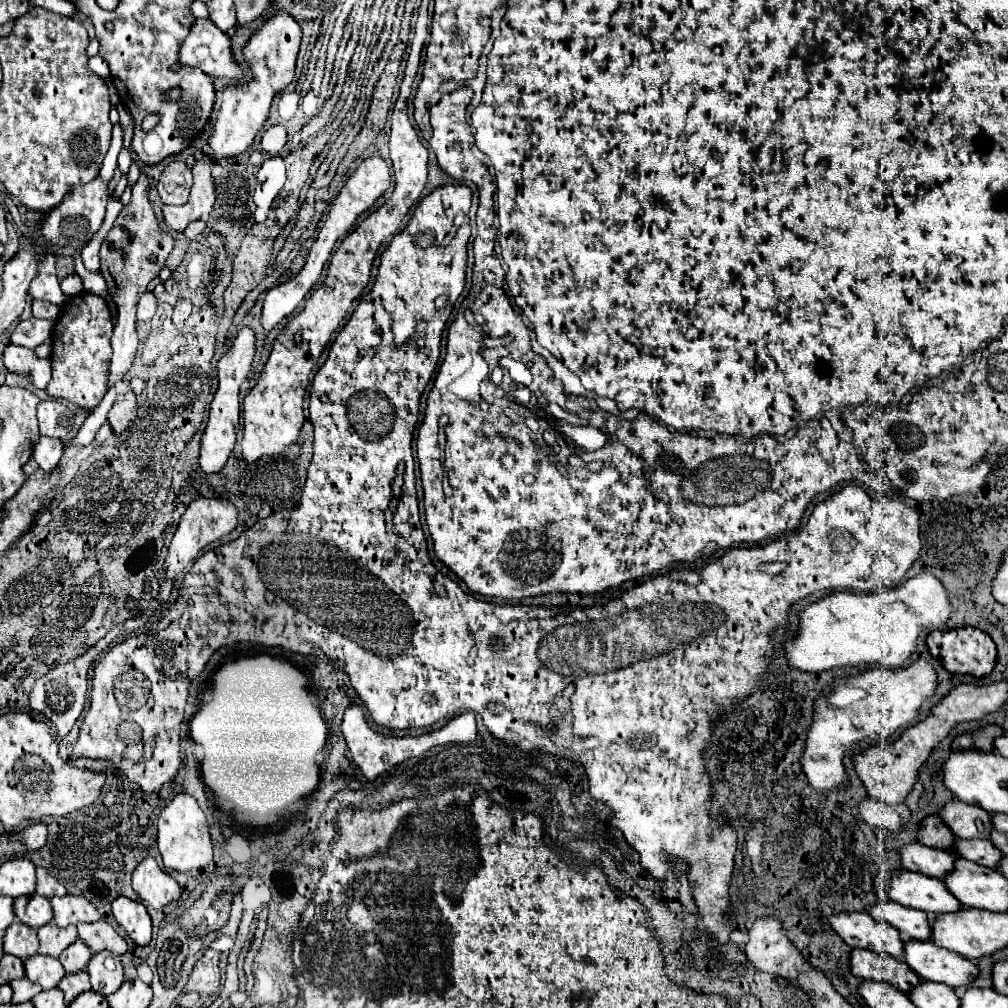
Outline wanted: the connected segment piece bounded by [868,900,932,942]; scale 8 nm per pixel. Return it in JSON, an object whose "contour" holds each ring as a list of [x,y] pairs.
{"contour":[[[886,900],[886,902],[878,902],[874,904],[870,910],[868,910],[874,918],[890,924],[890,926],[896,926],[896,930],[900,930],[900,938],[910,940],[910,938],[916,938],[916,940],[928,940],[930,938],[930,916],[922,910],[916,910],[916,908],[906,908],[906,906],[900,906],[892,900]]]}

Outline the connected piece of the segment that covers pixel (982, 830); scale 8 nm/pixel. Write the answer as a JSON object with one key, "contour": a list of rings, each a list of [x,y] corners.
{"contour":[[[960,800],[948,802],[944,810],[940,810],[940,818],[958,838],[988,838],[988,830],[992,830],[986,810]]]}

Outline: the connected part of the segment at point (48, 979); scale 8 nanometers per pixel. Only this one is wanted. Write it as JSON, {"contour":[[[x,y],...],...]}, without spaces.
{"contour":[[[34,954],[32,958],[26,958],[24,968],[26,968],[26,976],[32,982],[38,982],[44,990],[50,990],[50,988],[58,986],[58,982],[66,974],[58,958],[40,956],[40,954]]]}

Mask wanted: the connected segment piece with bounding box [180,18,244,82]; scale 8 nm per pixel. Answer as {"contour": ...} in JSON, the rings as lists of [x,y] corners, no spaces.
{"contour":[[[198,18],[180,48],[180,62],[198,66],[210,76],[240,82],[242,68],[234,60],[230,36],[224,34],[212,20]]]}

